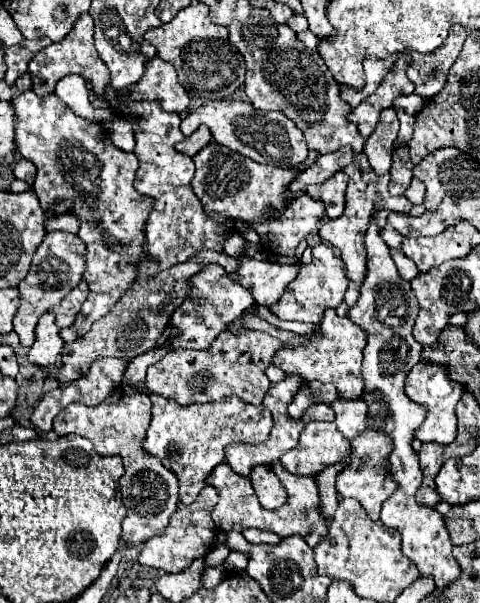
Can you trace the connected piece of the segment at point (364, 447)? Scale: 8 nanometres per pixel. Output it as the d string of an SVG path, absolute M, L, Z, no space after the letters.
M364 431L358 439L352 439L352 459L350 463L336 475L336 491L340 497L352 497L360 501L370 519L378 519L380 505L394 493L396 483L390 479L390 443L382 439L382 435L374 431Z

